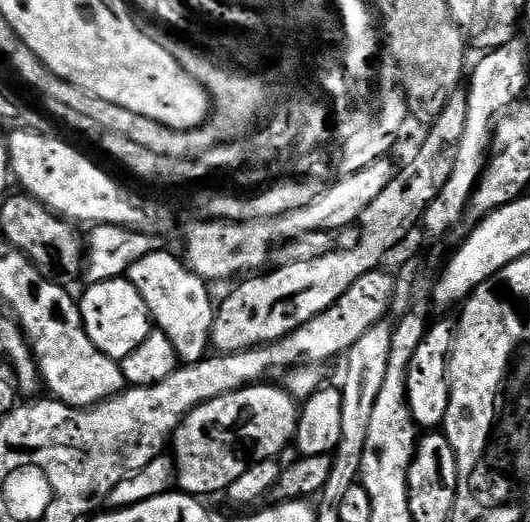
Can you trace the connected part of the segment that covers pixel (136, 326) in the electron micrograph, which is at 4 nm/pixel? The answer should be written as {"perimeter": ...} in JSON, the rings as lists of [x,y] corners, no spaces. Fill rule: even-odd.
{"perimeter":[[[127,278],[99,281],[97,284],[89,284],[86,289],[79,296],[79,303],[87,338],[91,338],[91,342],[95,342],[95,346],[99,346],[103,354],[120,362],[151,331],[147,302],[143,302],[139,290],[135,290],[135,286],[131,286]]]}

